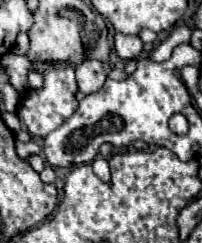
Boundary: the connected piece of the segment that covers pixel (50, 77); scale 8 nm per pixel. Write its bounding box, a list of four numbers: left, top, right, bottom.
[18,65,78,137]

